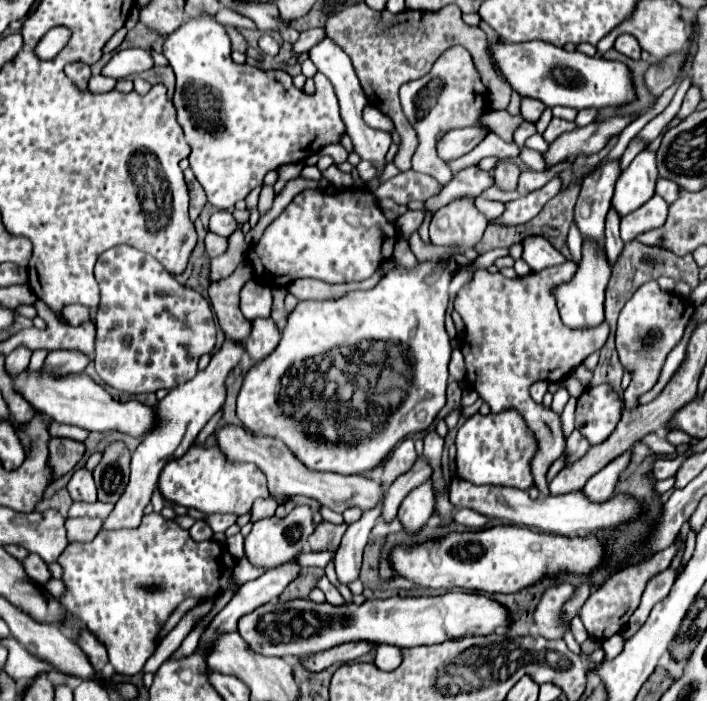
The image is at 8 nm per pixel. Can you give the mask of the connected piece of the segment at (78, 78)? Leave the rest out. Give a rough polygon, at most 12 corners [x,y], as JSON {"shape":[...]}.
{"shape":[[68,64],[66,76],[80,88],[88,90],[90,66]]}

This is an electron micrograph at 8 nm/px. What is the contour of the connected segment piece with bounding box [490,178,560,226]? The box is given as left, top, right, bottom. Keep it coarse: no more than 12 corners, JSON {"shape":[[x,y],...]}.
{"shape":[[560,180],[508,202],[498,226],[526,224],[560,190]]}

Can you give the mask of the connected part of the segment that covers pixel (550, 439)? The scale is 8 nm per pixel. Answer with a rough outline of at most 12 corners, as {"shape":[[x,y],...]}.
{"shape":[[564,262],[518,280],[476,270],[454,308],[466,382],[540,438],[534,484],[562,456],[562,416],[534,402],[602,348],[572,330]]}

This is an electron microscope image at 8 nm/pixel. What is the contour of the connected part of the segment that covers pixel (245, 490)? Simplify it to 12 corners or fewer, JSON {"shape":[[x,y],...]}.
{"shape":[[216,446],[168,462],[164,498],[240,516],[268,496],[256,464],[228,464]]}

